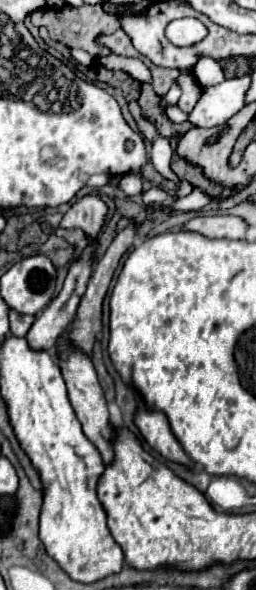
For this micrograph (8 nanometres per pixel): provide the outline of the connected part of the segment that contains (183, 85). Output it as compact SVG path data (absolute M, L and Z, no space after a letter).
M182 71L180 77L176 79L176 83L178 83L180 89L182 89L182 97L180 97L180 101L178 101L178 107L180 107L182 111L190 113L190 111L194 109L198 97L202 95L202 89L200 89L200 85L196 83L192 71Z

